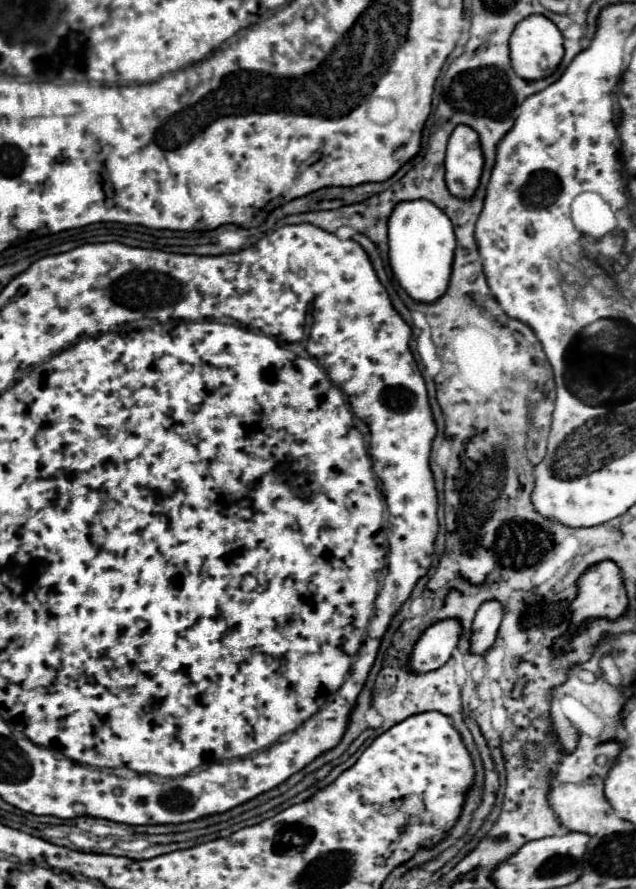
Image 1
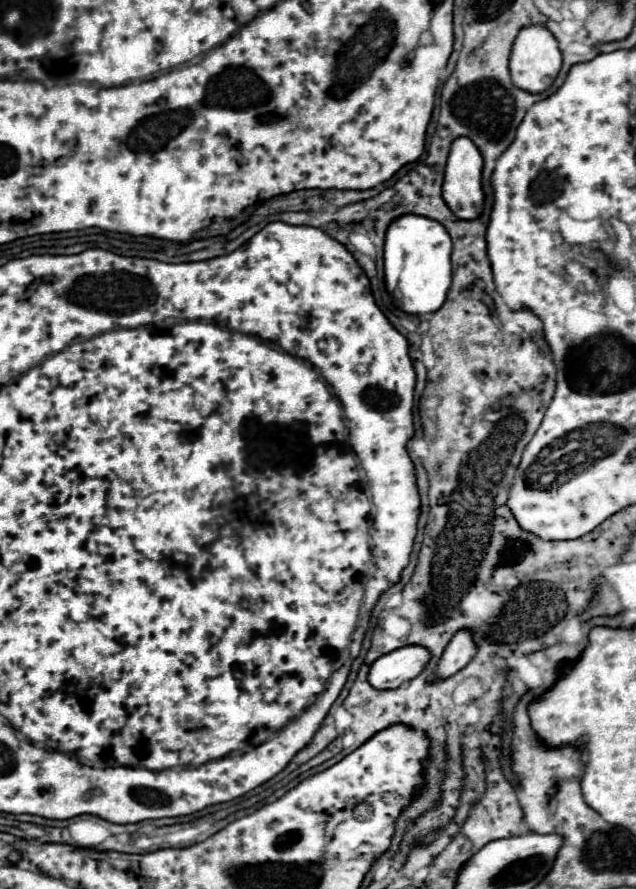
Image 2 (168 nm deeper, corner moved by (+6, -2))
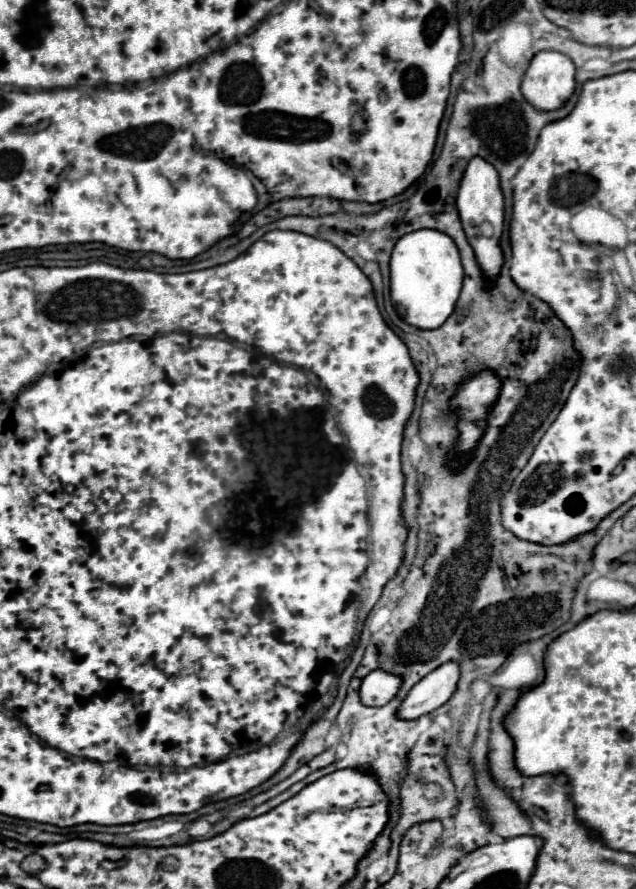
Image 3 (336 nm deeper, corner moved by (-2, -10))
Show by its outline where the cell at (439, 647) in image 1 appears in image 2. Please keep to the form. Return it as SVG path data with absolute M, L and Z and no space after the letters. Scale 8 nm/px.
M407 645L407 647L395 649L395 651L391 651L391 653L379 657L379 659L371 665L369 683L371 683L375 689L397 689L397 687L403 685L405 681L415 679L415 677L425 669L425 665L429 663L429 659L431 659L429 649L425 649L425 647L421 647L421 645Z

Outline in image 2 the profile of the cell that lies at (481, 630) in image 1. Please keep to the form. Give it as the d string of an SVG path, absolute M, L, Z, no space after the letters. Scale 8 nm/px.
M471 629L457 631L453 635L453 639L449 641L449 645L447 645L439 665L437 665L435 677L437 679L445 679L445 677L455 675L459 669L463 669L473 659L475 653L477 653L477 645L473 641Z

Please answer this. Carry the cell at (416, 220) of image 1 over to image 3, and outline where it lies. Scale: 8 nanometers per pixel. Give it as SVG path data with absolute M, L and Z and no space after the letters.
M419 229L397 241L391 255L391 299L405 307L405 321L417 329L437 329L453 313L463 283L457 245L435 229Z

